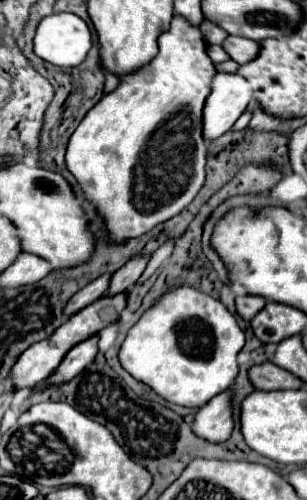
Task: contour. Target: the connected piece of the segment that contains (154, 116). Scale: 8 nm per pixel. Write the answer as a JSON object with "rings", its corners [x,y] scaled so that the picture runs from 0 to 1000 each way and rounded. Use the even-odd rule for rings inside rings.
{"rings":[[[564,32],[550,60],[518,72],[518,108],[453,140],[407,148],[394,168],[342,188],[238,264],[218,296],[218,336],[257,360],[277,392],[316,412],[375,480],[459,472],[524,444],[577,432],[668,364],[674,292],[661,276],[661,208],[687,184],[700,128],[674,112],[661,64]]]}

